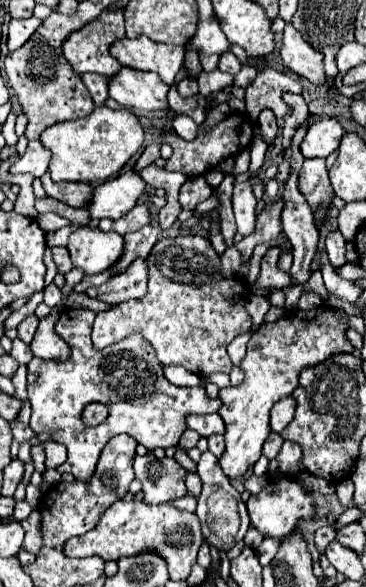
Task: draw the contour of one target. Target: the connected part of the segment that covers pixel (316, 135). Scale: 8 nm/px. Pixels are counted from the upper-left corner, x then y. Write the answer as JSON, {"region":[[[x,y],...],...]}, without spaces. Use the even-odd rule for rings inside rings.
{"region":[[[320,118],[308,126],[300,150],[304,158],[326,158],[340,146],[344,130],[336,118]]]}

